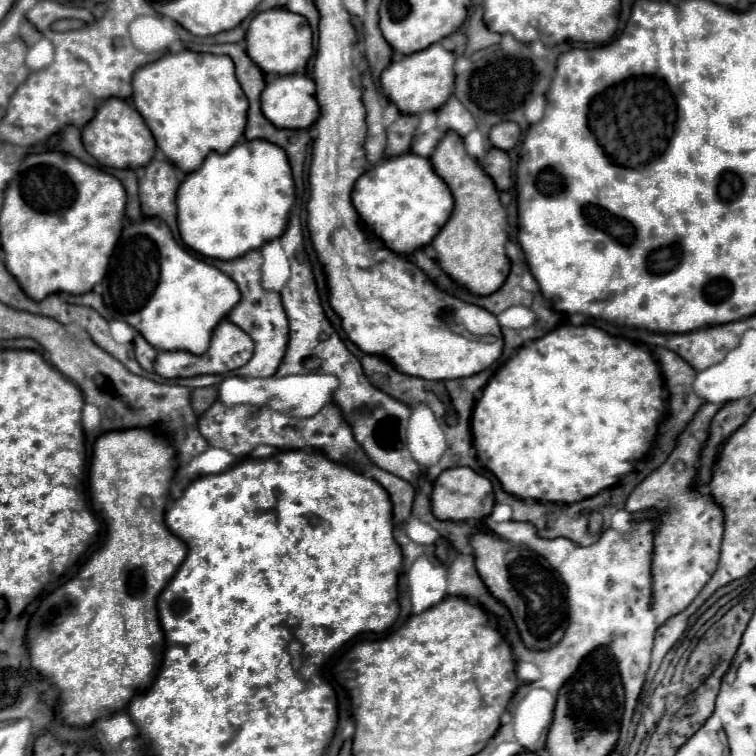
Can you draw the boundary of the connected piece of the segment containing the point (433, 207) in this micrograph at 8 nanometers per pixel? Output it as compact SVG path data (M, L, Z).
M416 153L396 155L396 157L390 157L388 161L384 161L380 165L366 169L360 175L360 179L356 181L354 191L352 191L352 203L354 203L360 219L364 221L366 229L370 229L378 239L384 241L384 245L388 249L392 249L398 255L408 255L408 253L424 247L424 245L430 245L434 235L448 221L448 217L452 213L452 201L454 199L452 199L448 185L444 185L444 181L440 181L440 177L436 177L432 163L426 157L420 157Z

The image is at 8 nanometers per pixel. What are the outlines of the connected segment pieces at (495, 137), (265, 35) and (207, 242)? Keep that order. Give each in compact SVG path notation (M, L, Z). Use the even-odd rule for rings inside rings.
M500 121L500 125L494 125L490 129L490 143L498 149L510 151L520 139L520 127L514 121Z
M276 7L258 13L248 27L246 33L246 51L252 57L252 61L264 71L264 73L276 73L276 75L290 75L306 67L314 47L312 47L312 29L306 21L306 17L292 13L288 9Z
M244 141L226 153L212 151L200 169L186 175L178 189L176 203L180 237L196 253L230 261L232 257L240 257L240 253L248 253L248 249L260 249L264 241L274 241L284 233L290 207L294 205L294 179L288 155L280 145L272 145L270 141Z

